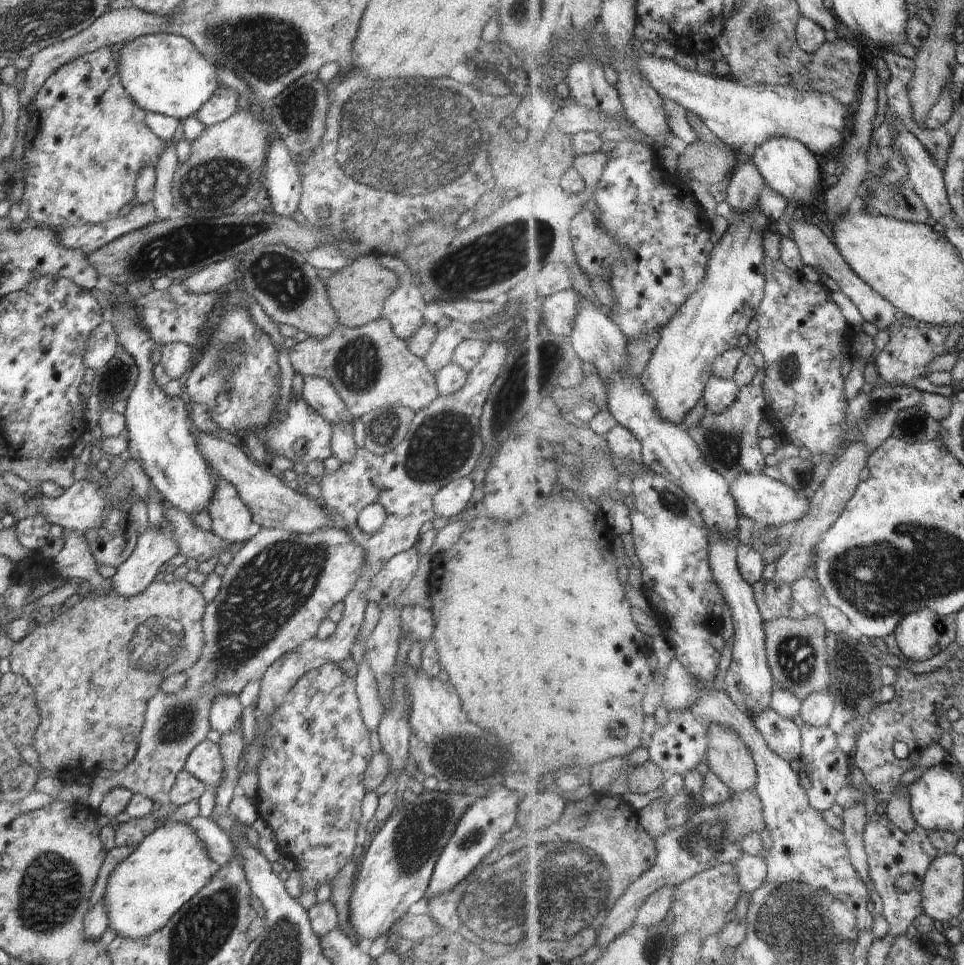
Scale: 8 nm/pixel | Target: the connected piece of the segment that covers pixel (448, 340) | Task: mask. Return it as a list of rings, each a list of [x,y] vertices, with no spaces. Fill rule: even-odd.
[[[452,322],[452,324],[437,333],[428,354],[422,358],[434,376],[441,368],[451,362],[454,349],[463,340],[458,334],[458,329],[459,325]]]

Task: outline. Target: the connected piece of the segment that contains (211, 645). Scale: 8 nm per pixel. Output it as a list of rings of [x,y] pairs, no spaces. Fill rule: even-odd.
[[[340,525],[330,529],[321,528],[311,535],[262,527],[253,538],[246,541],[225,566],[226,572],[221,577],[218,595],[206,605],[202,619],[202,654],[186,673],[184,688],[175,695],[160,692],[148,700],[135,757],[120,772],[105,777],[105,773],[100,771],[92,778],[85,806],[99,808],[107,793],[116,787],[128,789],[134,795],[138,793],[152,801],[157,800],[160,794],[168,794],[174,786],[175,776],[184,769],[192,749],[207,739],[211,729],[209,712],[215,696],[218,693],[234,693],[238,696],[249,682],[260,681],[266,669],[280,656],[316,637],[321,622],[329,616],[329,610],[354,590],[367,565],[366,553],[364,547]]]

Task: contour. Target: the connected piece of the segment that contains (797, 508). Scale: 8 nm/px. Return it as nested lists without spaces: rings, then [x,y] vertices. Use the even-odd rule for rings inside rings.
[[[760,473],[759,475],[742,475],[731,482],[733,495],[736,497],[739,508],[744,514],[757,522],[758,527],[781,527],[802,520],[811,509],[811,498],[802,496],[792,486],[780,480]]]

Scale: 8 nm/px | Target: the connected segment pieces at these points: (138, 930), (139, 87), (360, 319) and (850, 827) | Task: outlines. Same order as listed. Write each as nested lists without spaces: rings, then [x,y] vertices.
[[[166,821],[144,838],[136,850],[111,873],[102,898],[109,918],[109,927],[116,930],[118,935],[131,939],[154,934],[179,908],[182,908],[183,904],[209,883],[215,868],[203,842],[197,838],[195,830],[187,825],[186,821]]]
[[[156,33],[155,35],[142,35],[129,43],[126,43],[123,48],[119,51],[119,79],[126,91],[126,94],[146,112],[158,113],[169,117],[174,117],[181,122],[184,119],[192,116],[191,114],[197,113],[202,105],[210,100],[213,92],[220,86],[219,82],[215,77],[216,68],[213,64],[203,55],[196,50],[196,47],[186,37],[175,35],[174,33]]]
[[[367,253],[356,258],[346,268],[332,273],[324,280],[327,297],[336,311],[340,325],[354,329],[384,318],[384,303],[401,284],[399,275],[393,269],[386,268],[379,263],[378,256]]]
[[[861,802],[841,811],[841,816],[845,823],[844,833],[855,867],[858,872],[861,872],[866,884],[869,884],[870,888],[874,888],[874,882],[870,877],[869,854],[865,843],[865,832],[869,823],[866,803]]]

